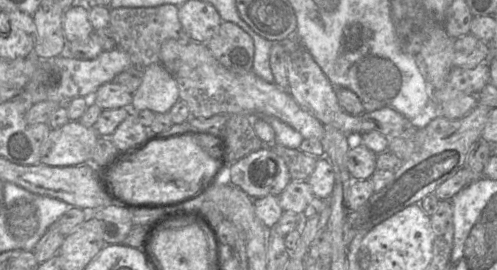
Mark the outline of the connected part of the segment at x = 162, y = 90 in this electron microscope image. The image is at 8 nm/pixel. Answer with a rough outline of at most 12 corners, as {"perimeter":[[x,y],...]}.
{"perimeter":[[161,63],[143,69],[135,110],[167,113],[179,90]]}

